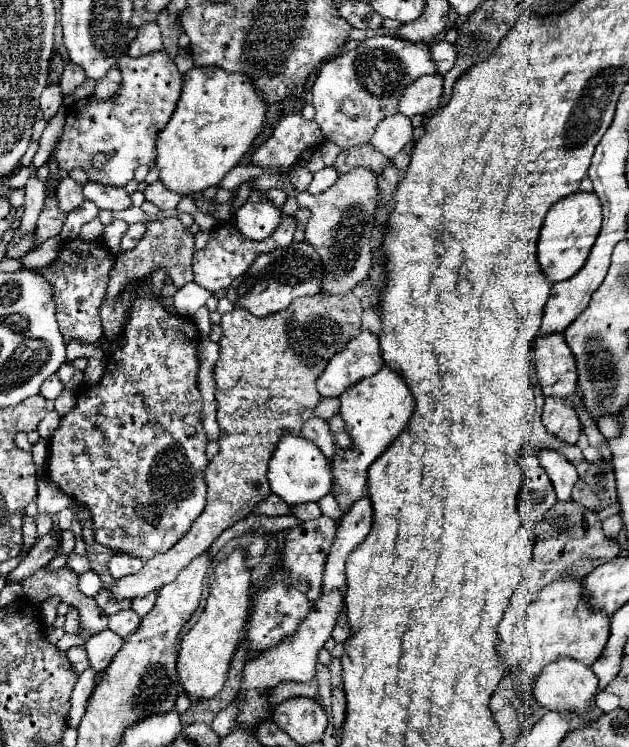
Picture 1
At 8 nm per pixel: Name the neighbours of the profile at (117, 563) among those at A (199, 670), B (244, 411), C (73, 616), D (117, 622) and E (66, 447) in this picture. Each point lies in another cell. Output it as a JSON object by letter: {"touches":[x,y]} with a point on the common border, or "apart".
{"A":"apart","B":{"touches":[133,573]},"C":"apart","D":"apart","E":{"touches":[130,554]}}

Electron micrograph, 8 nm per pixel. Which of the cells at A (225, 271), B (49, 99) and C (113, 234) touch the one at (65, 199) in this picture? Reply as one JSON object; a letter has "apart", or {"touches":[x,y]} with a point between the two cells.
{"A":"apart","B":"apart","C":"apart"}

